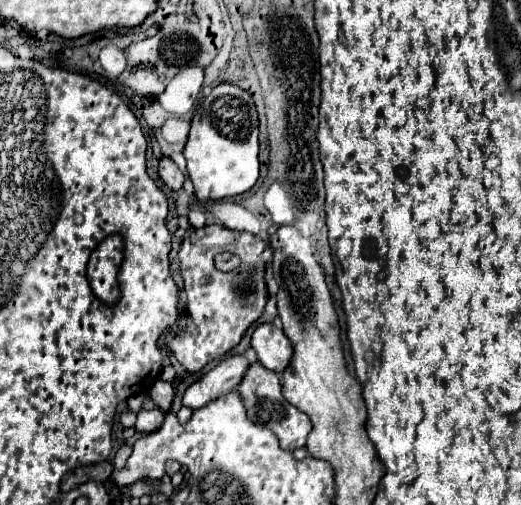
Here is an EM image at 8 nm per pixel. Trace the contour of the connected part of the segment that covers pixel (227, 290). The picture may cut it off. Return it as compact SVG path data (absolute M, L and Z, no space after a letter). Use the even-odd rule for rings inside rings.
M195 228L190 229L180 245L180 271L188 299L186 309L192 317L192 325L180 331L168 343L170 353L188 371L202 369L210 361L220 359L222 355L232 351L244 337L246 329L262 317L264 305L268 301L268 289L264 283L266 263L260 257L266 247L262 239L244 233L244 237L240 237L238 243L226 247L204 247L196 239L194 231ZM228 251L240 257L240 265L228 273L222 273L214 267L214 255Z

